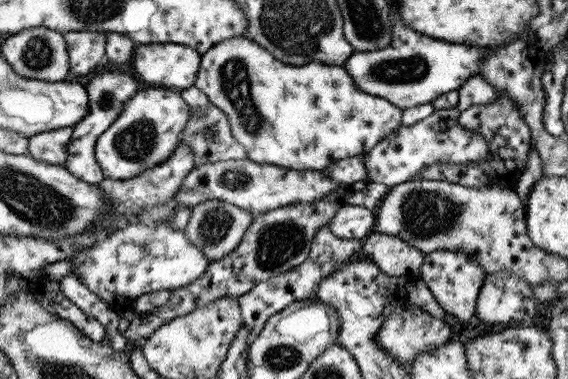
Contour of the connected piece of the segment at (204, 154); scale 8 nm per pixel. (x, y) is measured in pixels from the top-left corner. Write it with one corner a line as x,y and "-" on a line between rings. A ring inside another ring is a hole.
208,104
205,111
197,113
189,109
189,120
184,124
180,133
180,140
186,142
192,150
194,165
204,165
222,160
243,160
247,158
246,152
230,133
230,126
223,111
215,105

